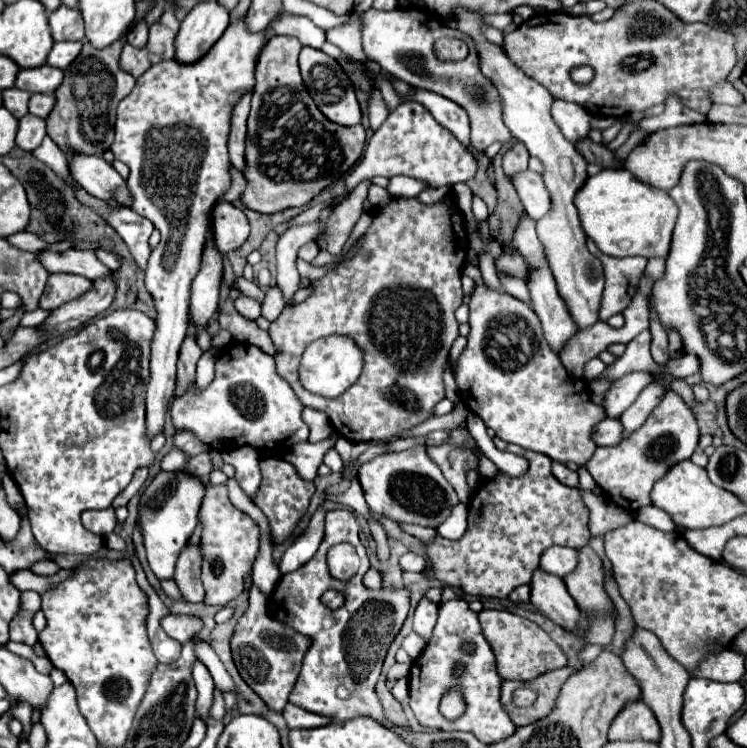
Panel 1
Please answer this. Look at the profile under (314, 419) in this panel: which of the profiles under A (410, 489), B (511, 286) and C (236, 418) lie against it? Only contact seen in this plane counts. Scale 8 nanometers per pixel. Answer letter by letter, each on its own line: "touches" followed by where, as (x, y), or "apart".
A: apart
B: apart
C: touches (306, 423)

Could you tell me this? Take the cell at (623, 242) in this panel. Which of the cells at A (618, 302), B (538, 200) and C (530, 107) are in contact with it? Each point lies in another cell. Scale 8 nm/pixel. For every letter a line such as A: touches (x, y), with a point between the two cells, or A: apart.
A: touches (614, 256)
B: apart
C: touches (577, 209)

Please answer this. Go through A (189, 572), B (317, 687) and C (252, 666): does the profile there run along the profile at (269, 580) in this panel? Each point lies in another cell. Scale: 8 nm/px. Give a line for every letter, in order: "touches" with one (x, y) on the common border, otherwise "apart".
A: apart
B: touches (274, 588)
C: touches (260, 590)

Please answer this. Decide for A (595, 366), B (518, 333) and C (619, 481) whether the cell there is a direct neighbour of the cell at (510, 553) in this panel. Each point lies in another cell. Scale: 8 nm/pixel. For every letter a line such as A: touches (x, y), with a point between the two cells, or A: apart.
A: apart
B: touches (524, 447)
C: apart

